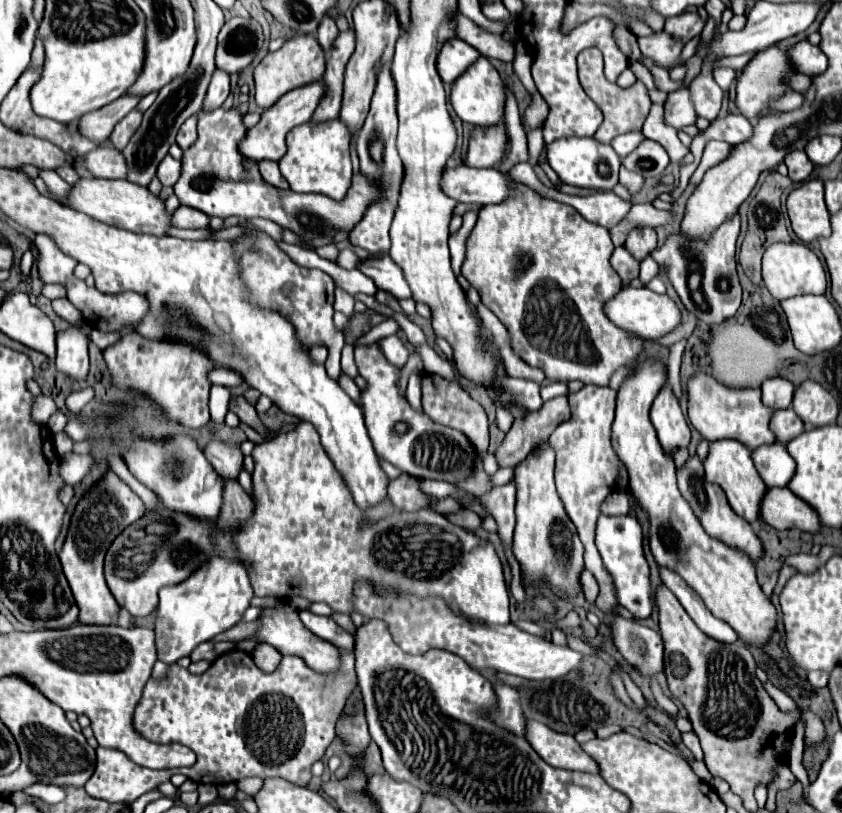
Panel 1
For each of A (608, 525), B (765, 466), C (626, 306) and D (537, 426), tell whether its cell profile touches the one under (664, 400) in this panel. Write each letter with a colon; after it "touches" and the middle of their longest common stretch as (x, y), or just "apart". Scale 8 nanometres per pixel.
A: apart
B: apart
C: apart
D: apart

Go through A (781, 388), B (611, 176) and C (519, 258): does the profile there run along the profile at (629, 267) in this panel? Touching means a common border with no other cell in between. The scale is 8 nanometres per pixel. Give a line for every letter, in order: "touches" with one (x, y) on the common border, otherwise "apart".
A: apart
B: apart
C: touches (615, 269)

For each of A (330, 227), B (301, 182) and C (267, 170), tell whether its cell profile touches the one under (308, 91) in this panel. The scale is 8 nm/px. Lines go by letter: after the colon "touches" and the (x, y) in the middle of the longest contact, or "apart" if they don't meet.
A: touches (241, 153)
B: touches (287, 134)
C: touches (268, 159)

